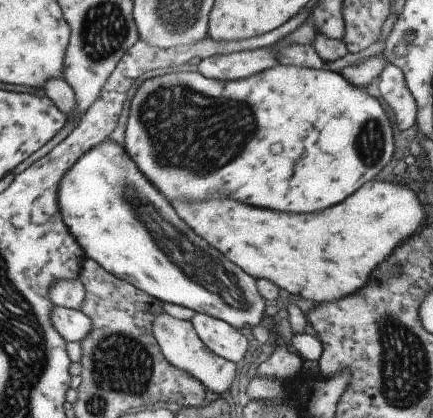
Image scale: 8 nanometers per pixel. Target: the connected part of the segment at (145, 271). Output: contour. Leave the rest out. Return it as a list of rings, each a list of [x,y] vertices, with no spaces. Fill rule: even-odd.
[[[112,138],[105,139],[100,145],[93,147],[87,151],[62,177],[61,183],[58,188],[59,206],[61,209],[62,217],[69,225],[69,230],[77,238],[78,243],[85,249],[88,258],[97,261],[104,269],[109,270],[110,273],[116,274],[116,277],[129,281],[132,285],[137,286],[138,289],[144,290],[152,297],[160,299],[162,302],[175,303],[193,309],[198,314],[210,314],[212,317],[224,320],[238,329],[242,327],[254,327],[260,325],[260,317],[264,313],[264,301],[260,299],[260,294],[255,286],[255,279],[250,277],[249,274],[244,273],[238,269],[236,263],[232,263],[228,257],[224,257],[220,251],[216,251],[212,245],[208,245],[200,235],[196,235],[176,213],[176,209],[172,207],[172,203],[163,194],[157,186],[149,180],[149,177],[141,170],[140,166],[133,160],[129,151],[124,145],[119,144]]]

